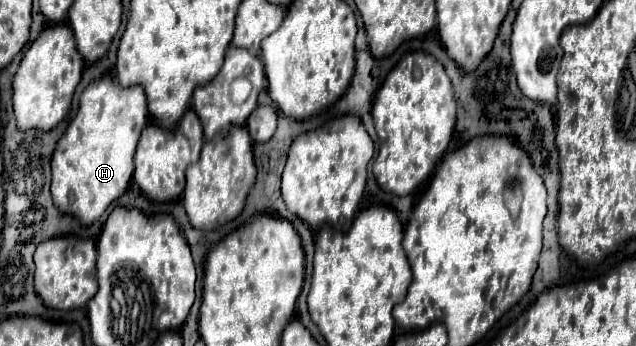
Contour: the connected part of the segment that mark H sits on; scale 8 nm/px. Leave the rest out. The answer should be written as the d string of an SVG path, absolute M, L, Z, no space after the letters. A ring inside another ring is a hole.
M103 77L83 91L79 111L59 139L51 159L51 195L63 215L73 215L87 227L125 193L133 179L137 139L147 123L147 99L139 85L125 89L113 77Z

